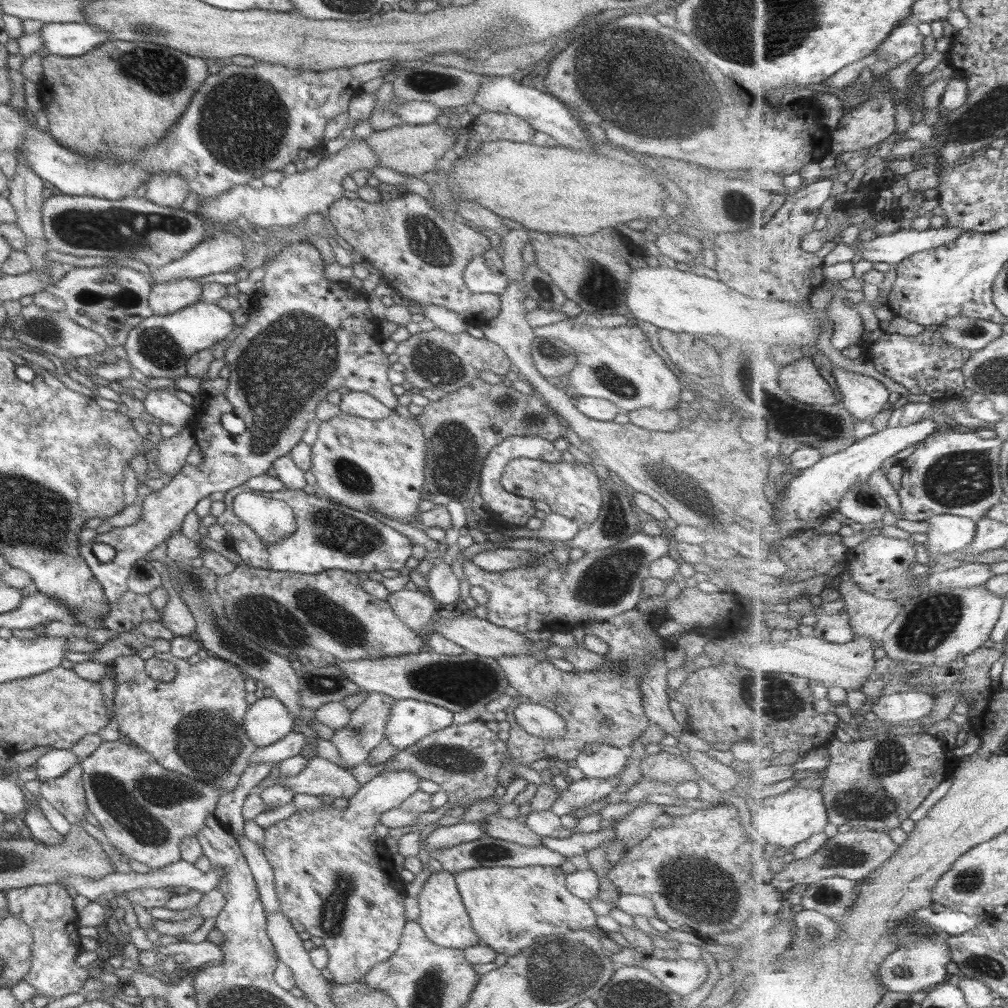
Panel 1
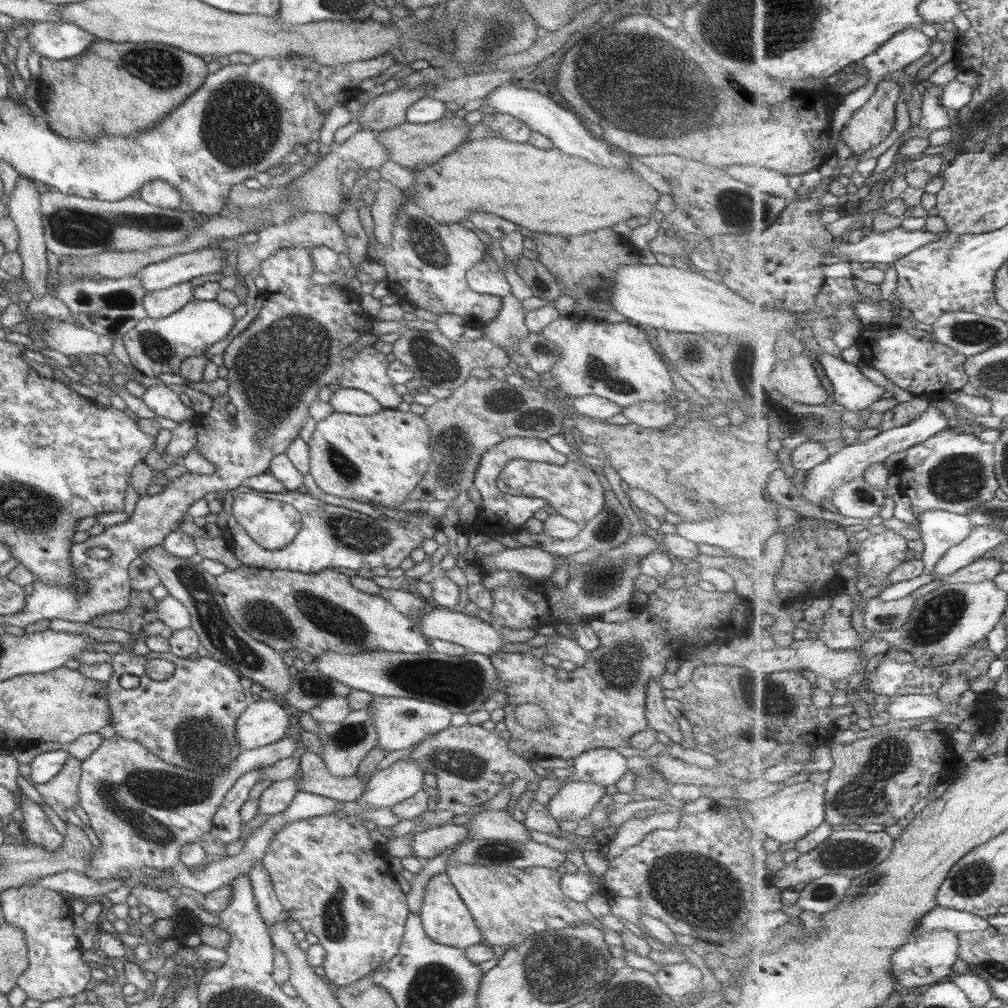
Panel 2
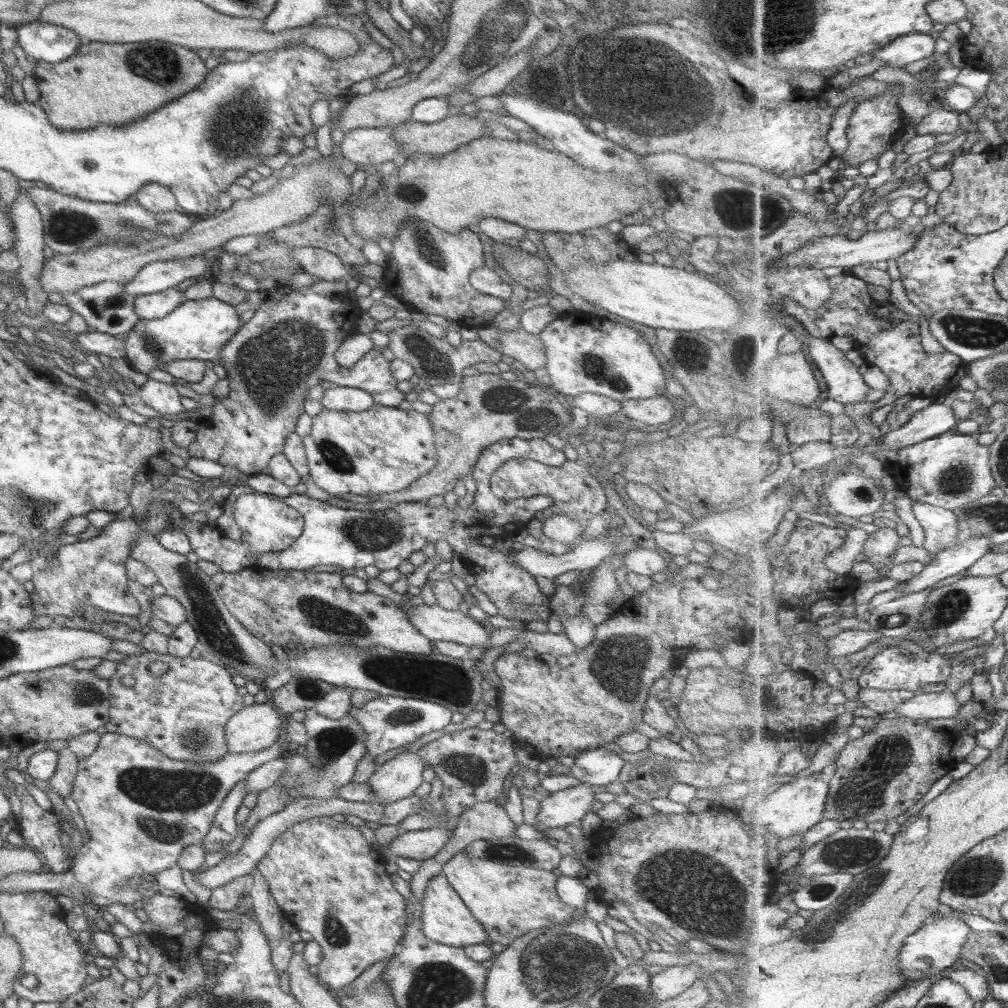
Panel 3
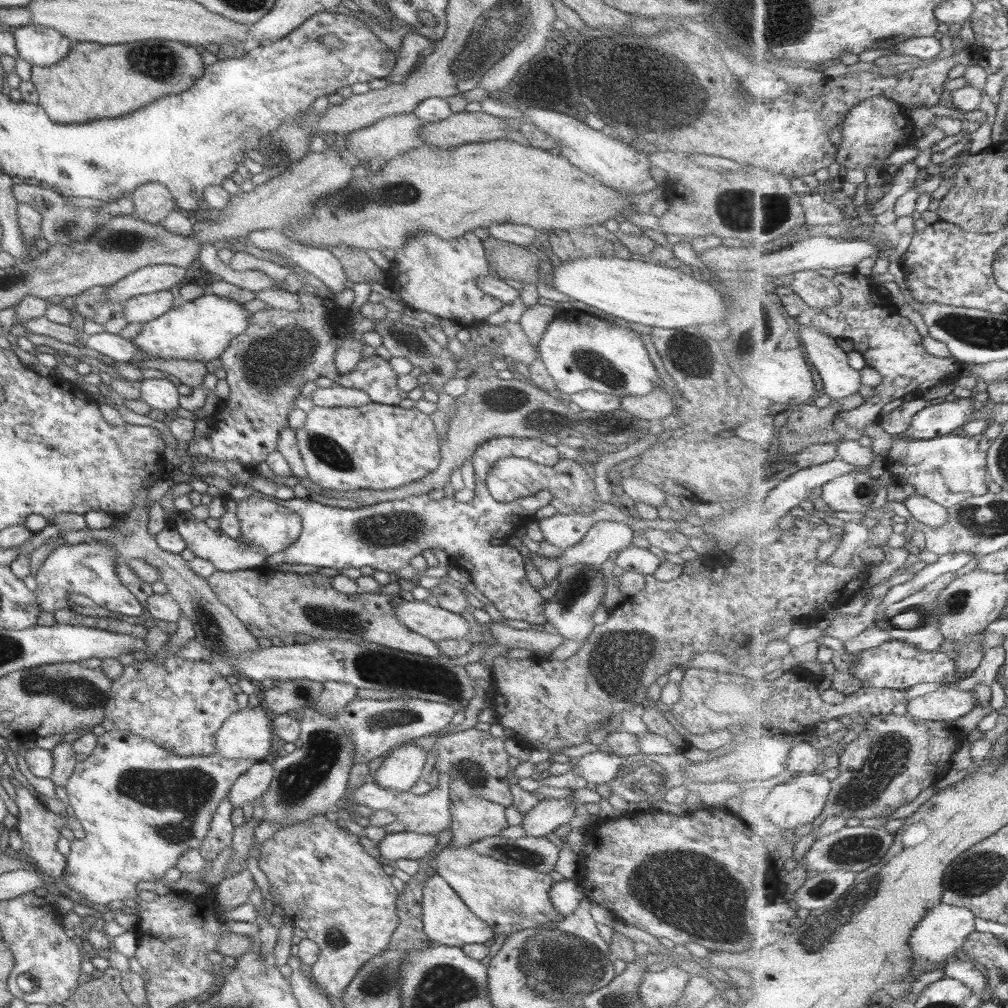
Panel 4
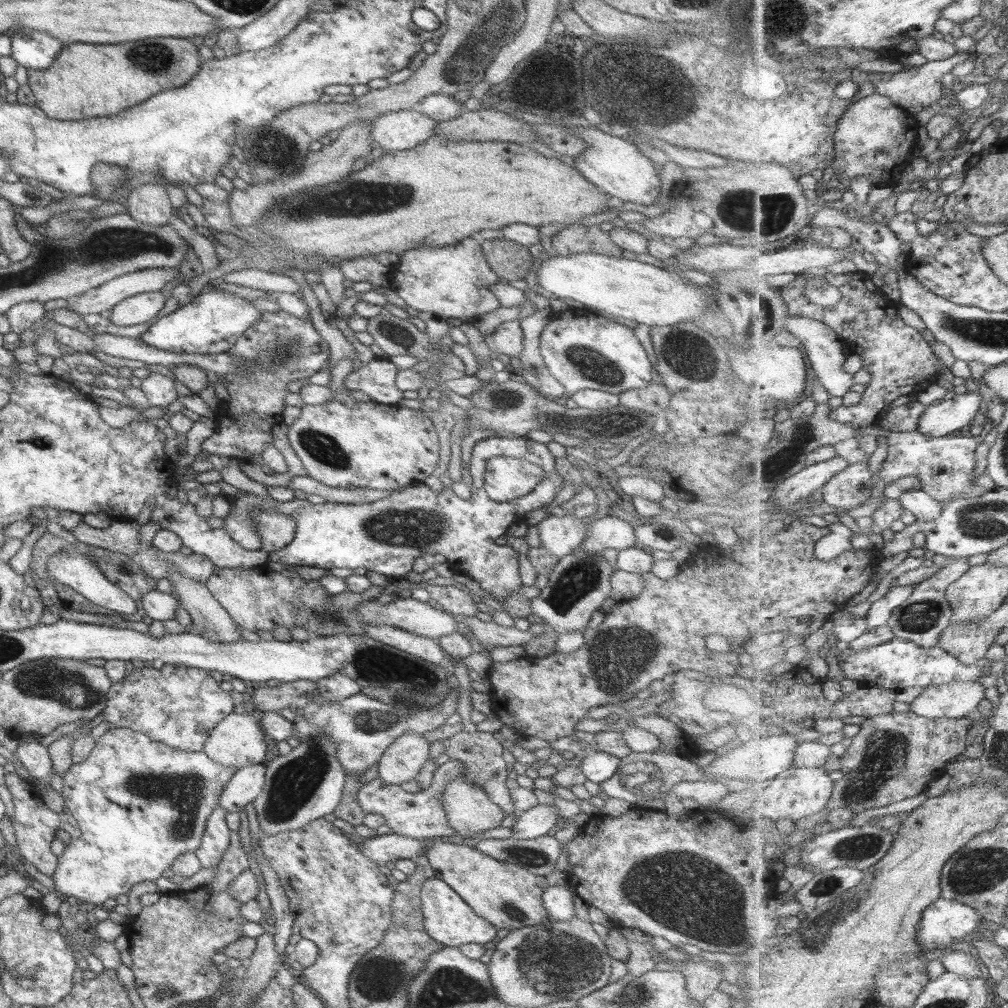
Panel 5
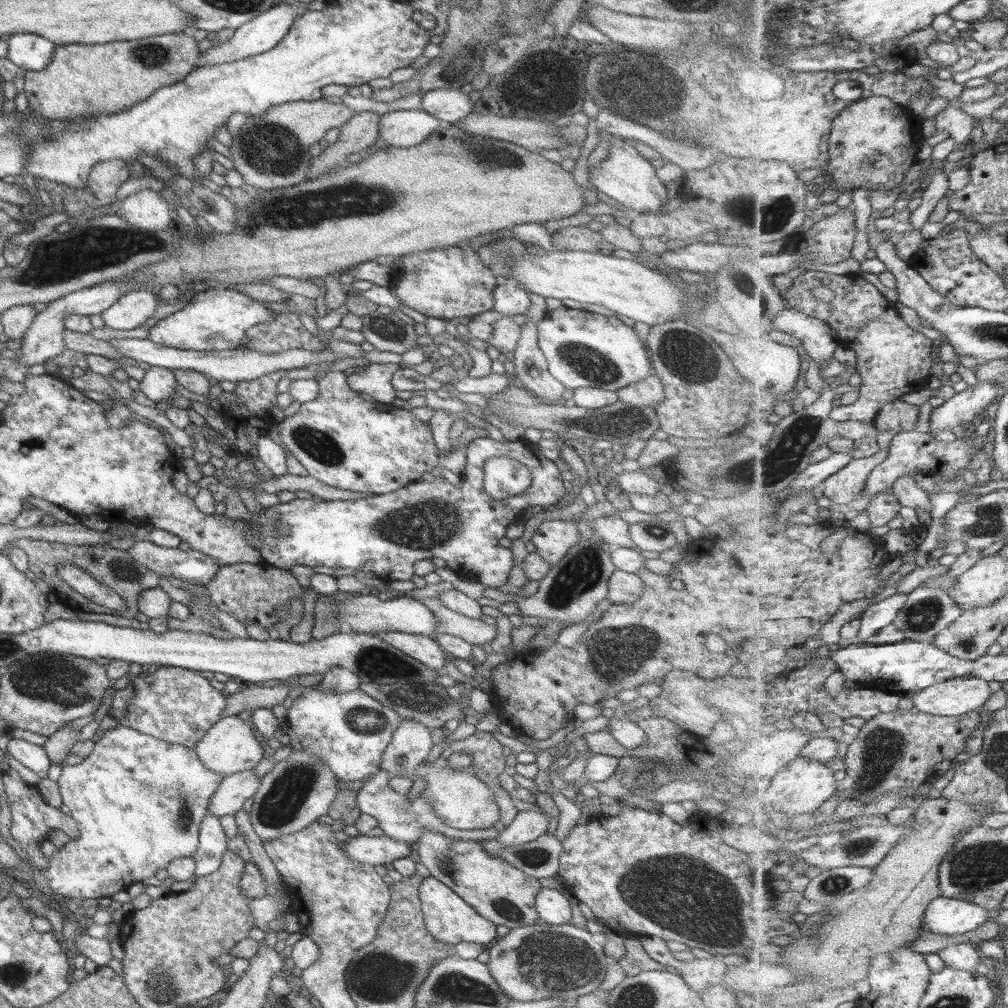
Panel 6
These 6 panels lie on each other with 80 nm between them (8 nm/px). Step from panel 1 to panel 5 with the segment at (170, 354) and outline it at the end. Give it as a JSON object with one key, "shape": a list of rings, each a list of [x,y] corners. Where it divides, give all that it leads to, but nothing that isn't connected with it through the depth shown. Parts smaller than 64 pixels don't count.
{"shape":[[[213,289],[198,294],[167,316],[157,318],[138,336],[143,344],[170,354],[215,355],[225,353],[238,336],[259,318],[259,312],[249,301],[233,294]]]}

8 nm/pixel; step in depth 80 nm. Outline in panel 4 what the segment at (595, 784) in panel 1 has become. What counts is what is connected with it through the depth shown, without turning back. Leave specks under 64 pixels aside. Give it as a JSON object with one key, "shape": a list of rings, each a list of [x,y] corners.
{"shape":[[[573,795],[562,799],[550,797],[537,801],[529,812],[522,814],[519,825],[523,827],[527,837],[543,837],[557,826],[567,824],[575,816],[575,802]]]}

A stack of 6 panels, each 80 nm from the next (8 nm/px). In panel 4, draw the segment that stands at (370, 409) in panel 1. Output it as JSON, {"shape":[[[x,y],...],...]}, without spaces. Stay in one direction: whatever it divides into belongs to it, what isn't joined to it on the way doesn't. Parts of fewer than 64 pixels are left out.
{"shape":[[[332,384],[330,387],[317,387],[311,393],[311,402],[315,408],[333,408],[346,406],[349,409],[364,408],[370,398],[362,391],[354,388]]]}

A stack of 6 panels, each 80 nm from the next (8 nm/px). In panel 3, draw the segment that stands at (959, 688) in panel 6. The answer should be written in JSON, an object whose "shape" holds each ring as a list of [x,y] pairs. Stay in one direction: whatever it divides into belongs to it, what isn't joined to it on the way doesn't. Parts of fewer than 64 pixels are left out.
{"shape":[[[949,691],[919,693],[914,698],[900,704],[895,710],[895,715],[925,720],[950,719],[961,710],[961,705],[963,704],[957,702],[957,694],[949,693]]]}

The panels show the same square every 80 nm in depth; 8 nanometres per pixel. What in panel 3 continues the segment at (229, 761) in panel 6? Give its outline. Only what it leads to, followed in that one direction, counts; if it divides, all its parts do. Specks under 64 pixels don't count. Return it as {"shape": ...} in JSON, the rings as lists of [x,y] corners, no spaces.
{"shape":[[[272,704],[245,705],[225,723],[226,754],[259,752],[276,741],[283,727],[283,717]]]}

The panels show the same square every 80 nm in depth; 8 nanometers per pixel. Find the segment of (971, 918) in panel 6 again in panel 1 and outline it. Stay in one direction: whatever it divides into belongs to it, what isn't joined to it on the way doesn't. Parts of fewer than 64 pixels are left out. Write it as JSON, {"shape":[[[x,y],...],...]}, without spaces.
{"shape":[[[946,940],[941,942],[927,942],[917,947],[899,947],[891,953],[883,962],[879,969],[878,981],[886,990],[893,992],[929,992],[939,984],[946,982],[950,976],[947,972],[947,962],[951,962],[950,943]]]}

